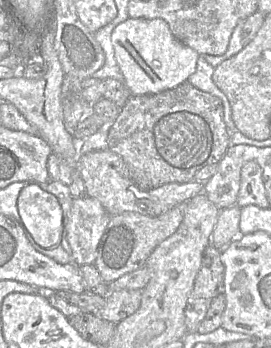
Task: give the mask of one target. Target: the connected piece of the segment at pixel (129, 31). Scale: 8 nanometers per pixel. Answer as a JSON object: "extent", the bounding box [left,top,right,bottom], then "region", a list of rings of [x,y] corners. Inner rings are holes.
{"extent":[111,18,199,96],"region":[[[128,18],[112,32],[111,42],[124,83],[132,96],[157,94],[185,82],[196,71],[199,54],[181,43],[163,19]]]}

